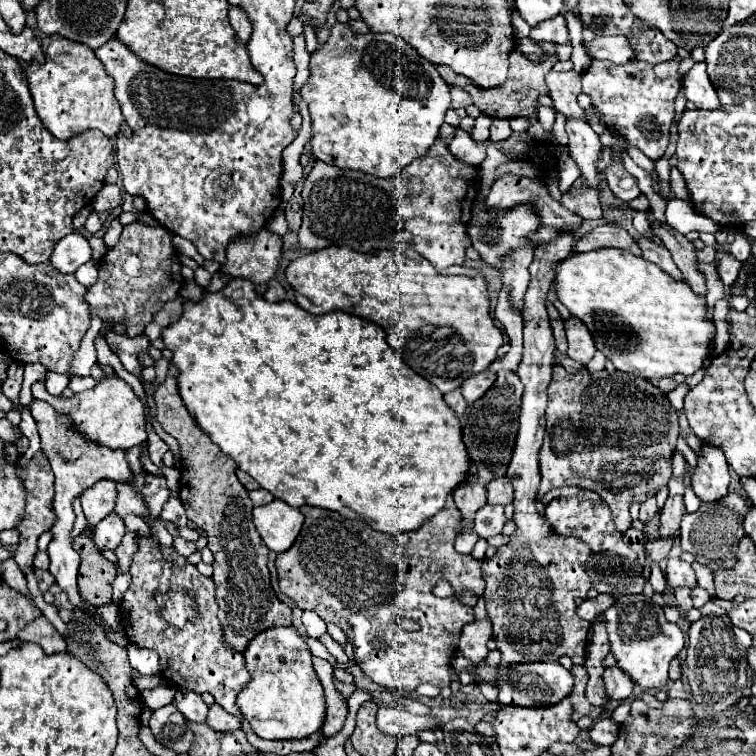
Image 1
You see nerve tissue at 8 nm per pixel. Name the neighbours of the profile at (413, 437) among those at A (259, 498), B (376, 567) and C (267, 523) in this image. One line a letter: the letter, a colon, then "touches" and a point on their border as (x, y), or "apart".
A: touches (268, 491)
B: touches (370, 524)
C: touches (287, 502)

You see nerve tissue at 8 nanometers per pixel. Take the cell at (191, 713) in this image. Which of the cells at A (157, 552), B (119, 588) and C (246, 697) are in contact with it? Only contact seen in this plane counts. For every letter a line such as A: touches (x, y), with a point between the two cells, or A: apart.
A: touches (190, 689)
B: apart
C: apart

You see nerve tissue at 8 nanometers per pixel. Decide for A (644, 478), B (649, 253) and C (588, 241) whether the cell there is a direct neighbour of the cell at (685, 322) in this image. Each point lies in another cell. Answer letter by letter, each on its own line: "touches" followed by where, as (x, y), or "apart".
A: touches (633, 375)
B: touches (661, 268)
C: touches (609, 247)

